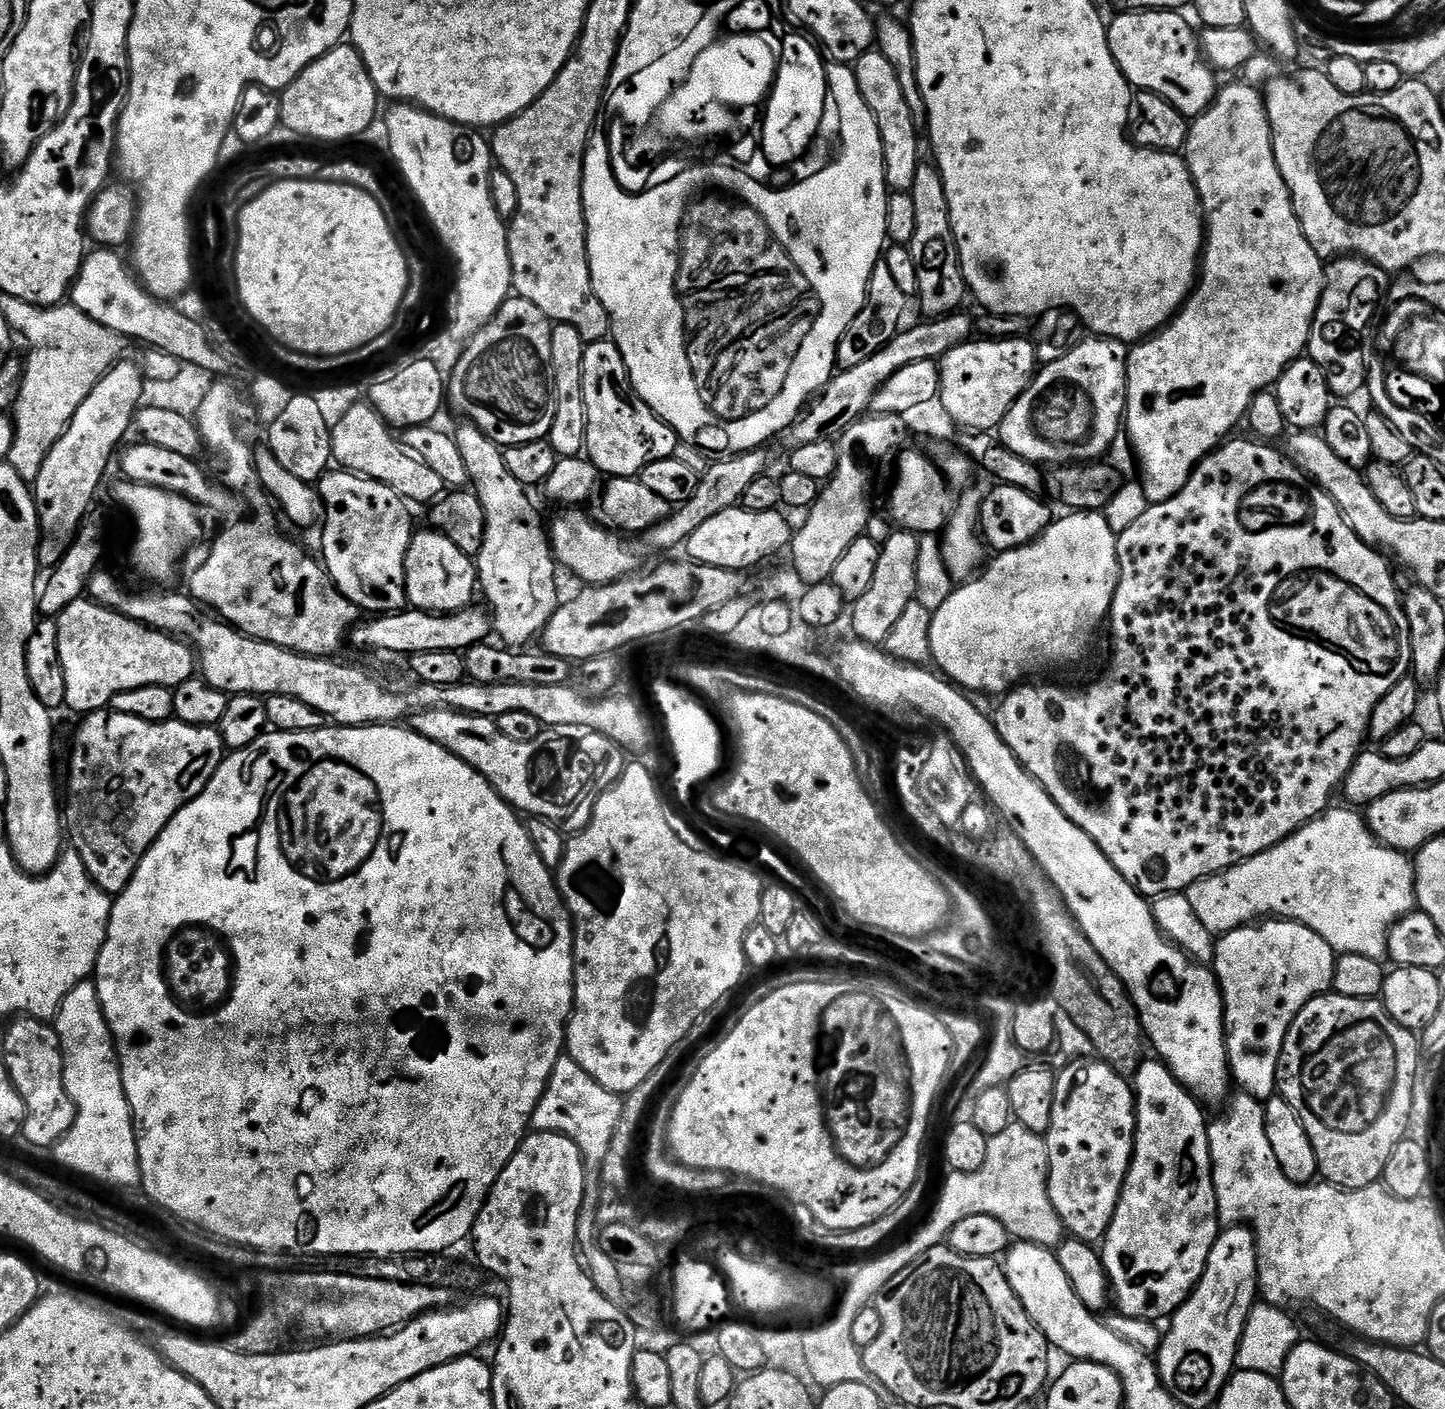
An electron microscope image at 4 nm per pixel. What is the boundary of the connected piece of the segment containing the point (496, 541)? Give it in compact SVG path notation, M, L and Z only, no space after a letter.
M464 422L461 428L454 432L458 454L462 454L462 463L466 465L468 484L475 492L478 502L484 511L484 537L480 552L474 558L476 565L476 578L479 591L484 592L488 599L487 607L490 609L492 626L495 635L501 636L503 643L508 646L528 646L532 639L539 637L544 631L546 622L550 622L552 615L562 603L562 595L556 589L556 572L558 561L552 551L552 541L546 520L540 517L538 509L532 505L528 497L529 489L514 474L510 474L506 467L504 448L491 440L482 430L474 425Z

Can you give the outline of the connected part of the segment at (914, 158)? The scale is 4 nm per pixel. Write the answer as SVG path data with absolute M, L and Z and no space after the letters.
M879 50L867 52L857 58L854 71L858 90L878 122L884 151L884 177L888 179L889 189L892 192L911 192L914 174L922 162L922 156L920 156L920 140L916 137L919 136L918 130L914 126L914 118L910 118L910 106L906 106L898 74L894 74L894 66L886 62L886 58Z

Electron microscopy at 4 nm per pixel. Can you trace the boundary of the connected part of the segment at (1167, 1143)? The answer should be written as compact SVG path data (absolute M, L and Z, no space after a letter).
M1148 1058L1141 1063L1134 1077L1134 1095L1136 1098L1136 1145L1132 1151L1132 1164L1128 1167L1128 1173L1124 1179L1124 1189L1120 1195L1120 1201L1114 1210L1114 1218L1102 1241L1102 1259L1104 1273L1108 1275L1110 1292L1114 1297L1114 1304L1120 1307L1121 1314L1129 1316L1132 1320L1160 1320L1163 1316L1164 1319L1171 1317L1172 1313L1178 1311L1188 1301L1188 1296L1196 1289L1196 1283L1202 1278L1202 1270L1206 1270L1206 1258L1210 1258L1210 1250L1222 1231L1218 1189L1212 1177L1214 1144L1208 1134L1209 1121L1204 1120L1205 1109L1200 1101L1176 1081L1172 1071L1159 1059Z

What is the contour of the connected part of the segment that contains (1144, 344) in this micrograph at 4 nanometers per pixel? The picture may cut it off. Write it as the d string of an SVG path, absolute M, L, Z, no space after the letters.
M1228 84L1219 89L1218 95L1201 116L1191 121L1188 129L1186 145L1188 169L1196 183L1200 195L1200 205L1204 207L1206 235L1202 253L1202 271L1198 283L1192 290L1183 308L1160 329L1159 332L1131 345L1128 353L1128 407L1126 409L1126 436L1136 451L1136 460L1140 463L1138 483L1144 488L1149 504L1161 504L1174 498L1186 486L1197 464L1210 452L1215 452L1221 444L1233 435L1232 427L1243 421L1248 415L1248 407L1252 399L1259 393L1271 389L1278 377L1296 360L1305 355L1311 326L1319 300L1324 288L1325 261L1306 242L1306 234L1302 234L1302 226L1294 214L1294 206L1290 198L1290 190L1282 178L1274 158L1272 131L1266 114L1264 98L1259 87L1251 88L1248 84Z

